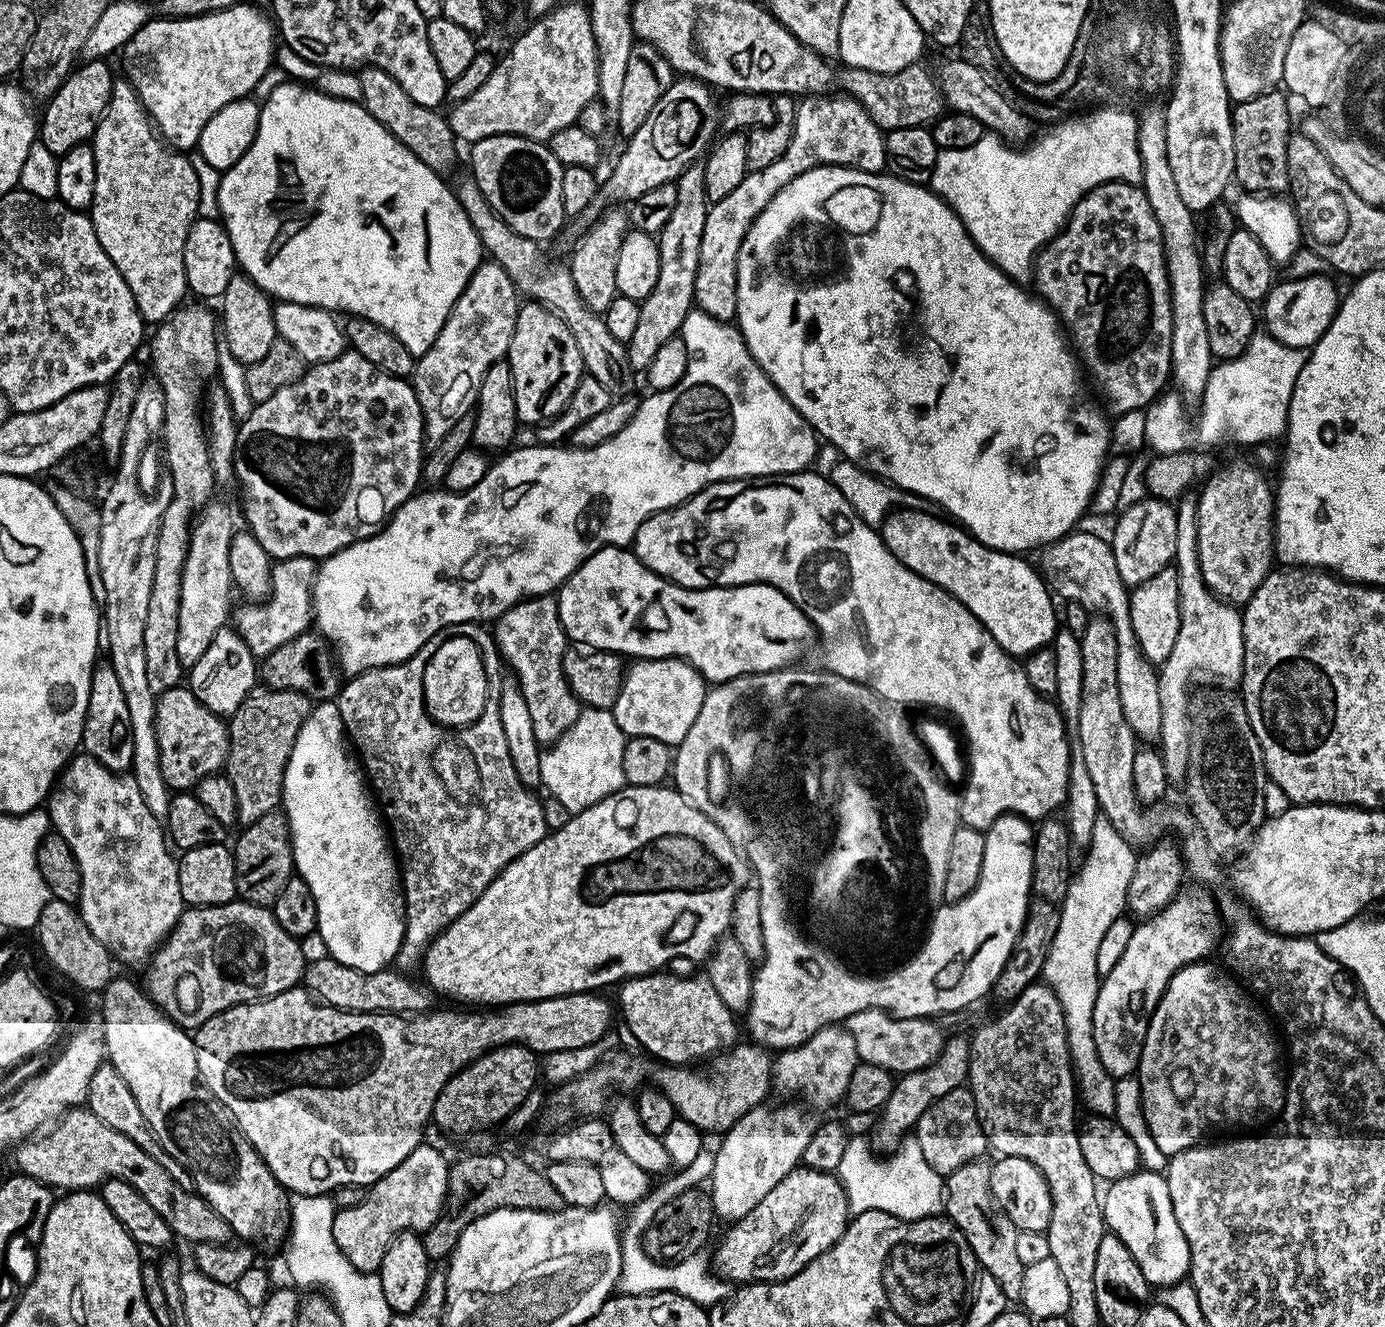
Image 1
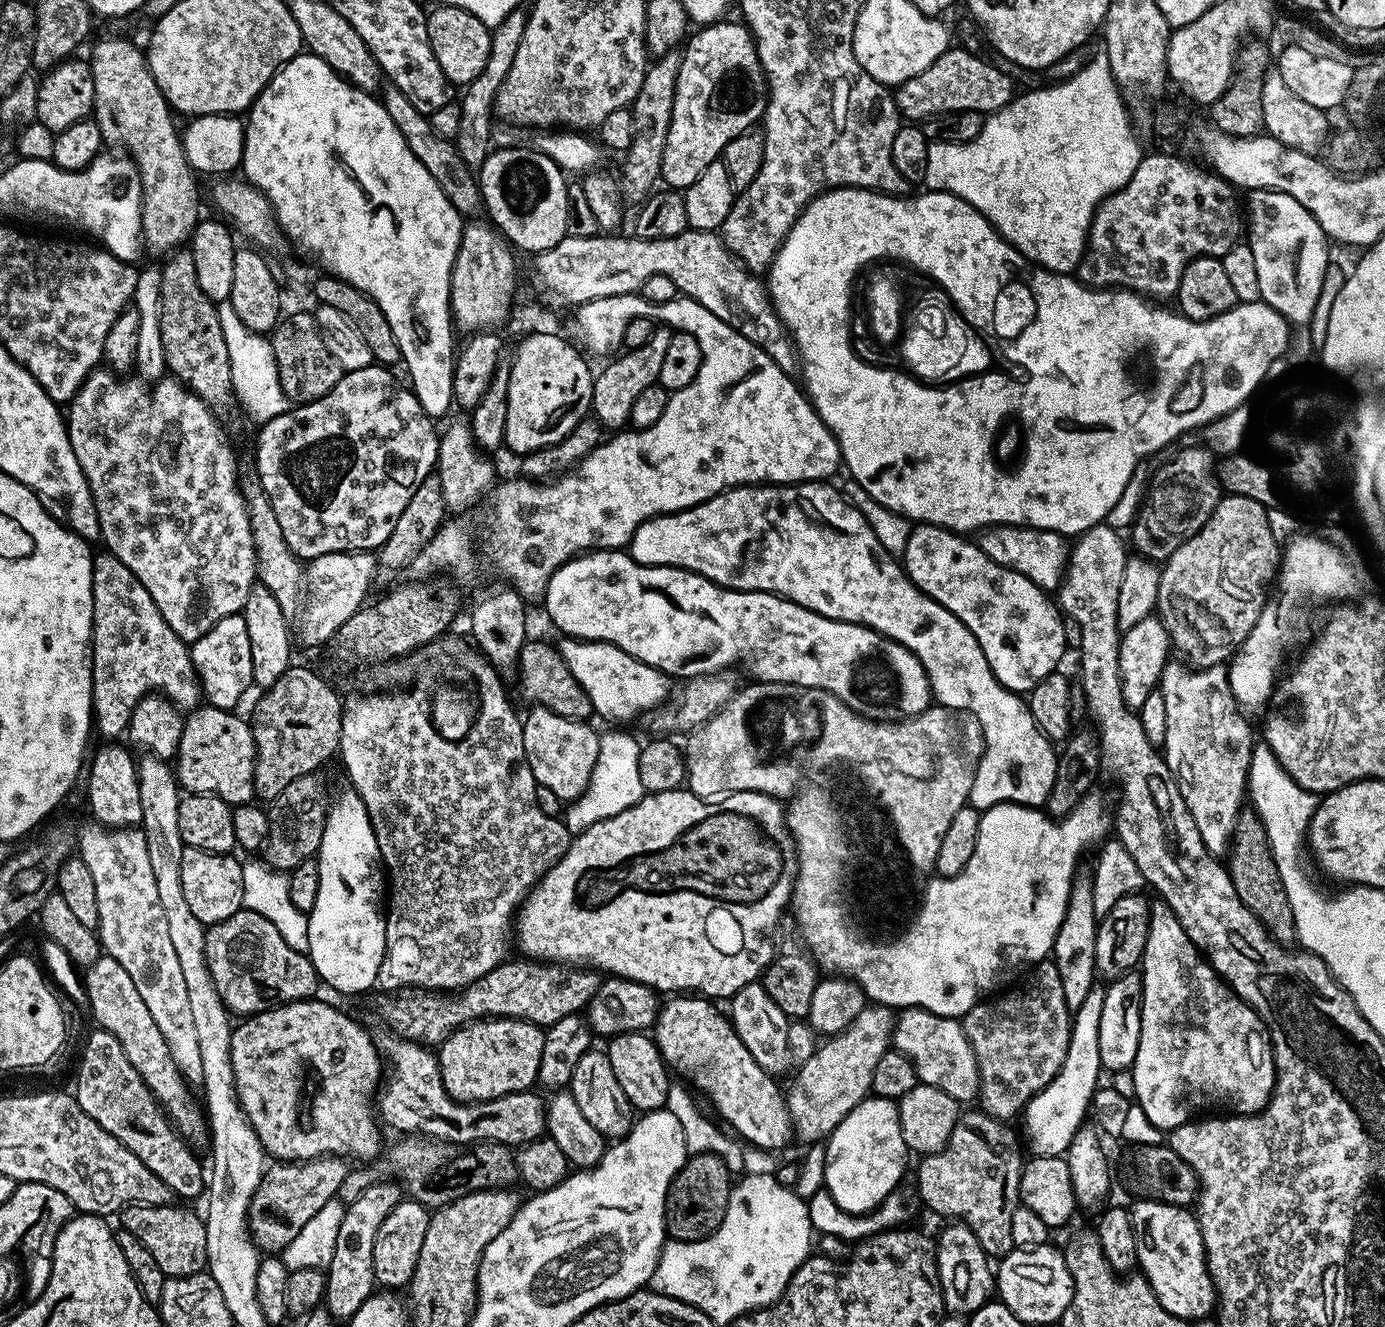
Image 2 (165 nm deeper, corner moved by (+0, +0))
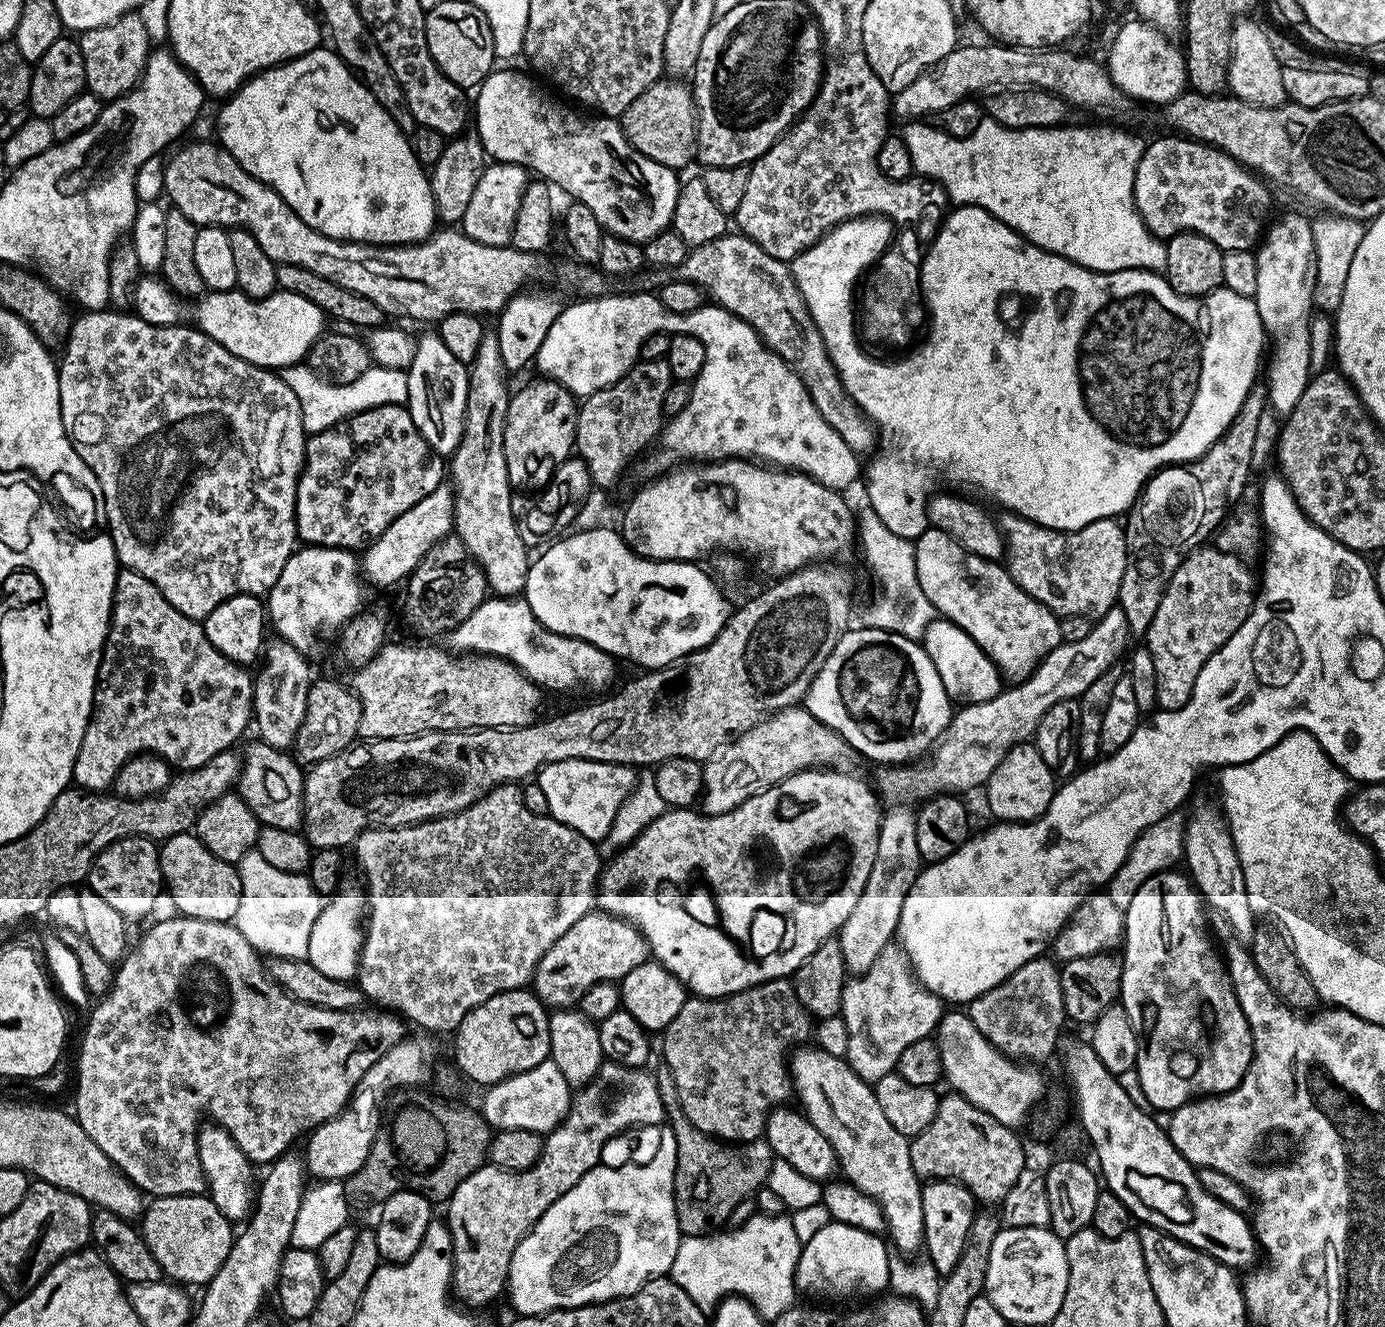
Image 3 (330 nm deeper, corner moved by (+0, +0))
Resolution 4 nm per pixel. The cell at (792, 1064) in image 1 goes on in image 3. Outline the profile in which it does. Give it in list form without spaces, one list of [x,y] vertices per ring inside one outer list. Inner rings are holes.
[[[911,807],[892,808],[889,812],[887,809],[880,821],[878,850],[874,854],[874,866],[870,866],[870,878],[866,878],[862,898],[858,898],[854,910],[850,910],[850,918],[846,918],[838,933],[844,967],[849,973],[859,974],[870,970],[870,966],[874,966],[874,958],[889,947],[891,940],[888,939],[897,935],[900,926],[906,894],[910,894],[921,871],[915,811]]]

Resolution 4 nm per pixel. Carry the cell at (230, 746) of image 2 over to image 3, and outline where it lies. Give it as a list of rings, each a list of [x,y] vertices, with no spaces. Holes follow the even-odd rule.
[[[263,742],[255,743],[242,752],[239,796],[244,799],[246,806],[250,806],[263,827],[278,830],[299,829],[304,822],[305,769],[287,751]]]

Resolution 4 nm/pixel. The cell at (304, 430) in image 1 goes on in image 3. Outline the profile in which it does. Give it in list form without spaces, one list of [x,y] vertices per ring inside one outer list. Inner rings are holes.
[[[380,404],[376,408],[367,408],[365,412],[357,412],[355,416],[349,416],[347,420],[336,425],[335,428],[327,428],[321,432],[311,433],[304,445],[304,467],[300,469],[300,481],[296,484],[296,534],[305,545],[317,548],[347,548],[360,550],[379,538],[382,530],[390,526],[398,518],[398,514],[406,514],[410,506],[415,506],[430,494],[438,485],[445,483],[446,464],[434,449],[425,442],[422,434],[414,426],[411,414],[407,407],[399,404]]]

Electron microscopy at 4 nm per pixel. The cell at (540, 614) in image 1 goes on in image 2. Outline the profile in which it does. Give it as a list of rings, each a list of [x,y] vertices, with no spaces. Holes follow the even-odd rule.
[[[536,706],[524,721],[524,749],[530,770],[537,785],[554,790],[562,802],[573,802],[587,790],[591,772],[598,760],[601,733],[591,728],[591,723],[562,718],[554,710]]]

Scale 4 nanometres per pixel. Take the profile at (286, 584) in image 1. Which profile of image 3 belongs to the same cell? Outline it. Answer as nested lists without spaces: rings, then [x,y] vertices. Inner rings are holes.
[[[445,482],[438,485],[434,490],[430,490],[430,494],[426,494],[426,498],[422,498],[422,502],[418,502],[415,506],[410,506],[410,510],[406,510],[406,514],[398,514],[398,518],[394,522],[390,522],[390,526],[386,526],[386,530],[382,530],[379,538],[373,540],[371,544],[363,549],[363,579],[369,585],[377,584],[380,588],[388,588],[391,584],[398,583],[399,580],[400,583],[407,581],[408,577],[412,575],[412,571],[418,566],[418,562],[422,562],[422,558],[430,550],[430,546],[442,542],[442,538],[453,535],[456,522],[454,518],[455,505],[455,491],[451,483]]]

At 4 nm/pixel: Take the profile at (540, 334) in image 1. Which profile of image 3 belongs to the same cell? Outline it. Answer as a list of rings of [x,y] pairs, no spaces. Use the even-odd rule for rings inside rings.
[[[539,378],[511,393],[504,431],[508,480],[513,489],[536,494],[552,479],[554,470],[573,455],[576,442],[578,400],[557,380]]]

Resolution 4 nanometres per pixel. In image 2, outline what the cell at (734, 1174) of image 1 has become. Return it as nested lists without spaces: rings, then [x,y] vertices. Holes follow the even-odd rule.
[[[866,1006],[846,1030],[829,1036],[804,1064],[799,1065],[796,1085],[787,1089],[788,1112],[797,1137],[823,1141],[872,1091],[874,1066],[890,1051],[894,1012],[883,1006]]]

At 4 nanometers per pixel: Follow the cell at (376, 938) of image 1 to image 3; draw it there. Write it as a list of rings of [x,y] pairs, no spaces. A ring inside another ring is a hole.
[[[341,887],[340,891],[321,907],[318,922],[314,922],[314,930],[310,930],[310,946],[306,959],[315,968],[322,970],[326,978],[349,982],[357,979],[360,950],[364,947],[365,929],[362,921],[366,916],[366,896],[357,888]]]

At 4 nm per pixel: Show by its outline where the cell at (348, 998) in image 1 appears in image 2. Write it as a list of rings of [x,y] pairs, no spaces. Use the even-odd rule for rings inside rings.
[[[519,958],[505,959],[490,974],[482,974],[476,984],[451,994],[431,990],[408,990],[400,994],[380,994],[376,1008],[387,1027],[408,1040],[425,1046],[439,1046],[451,1032],[474,1020],[509,1016],[531,1024],[549,1026],[568,1015],[583,1013],[594,998],[602,976],[587,966],[569,966]]]

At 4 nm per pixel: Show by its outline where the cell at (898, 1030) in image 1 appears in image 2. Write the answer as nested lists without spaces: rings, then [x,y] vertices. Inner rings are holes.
[[[906,1008],[895,1017],[891,1047],[914,1062],[920,1083],[946,1090],[950,1098],[967,1102],[980,1095],[980,1075],[974,1050],[964,1033],[963,1023],[951,1016],[939,1016],[924,1008]]]

